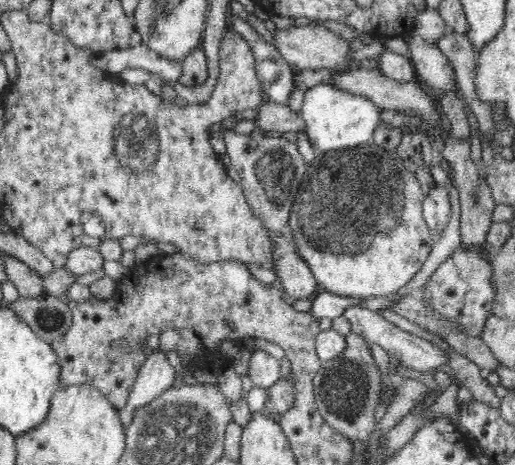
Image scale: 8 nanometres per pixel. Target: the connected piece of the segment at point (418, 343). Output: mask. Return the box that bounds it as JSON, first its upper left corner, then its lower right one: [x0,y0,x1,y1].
[343,306,450,372]

